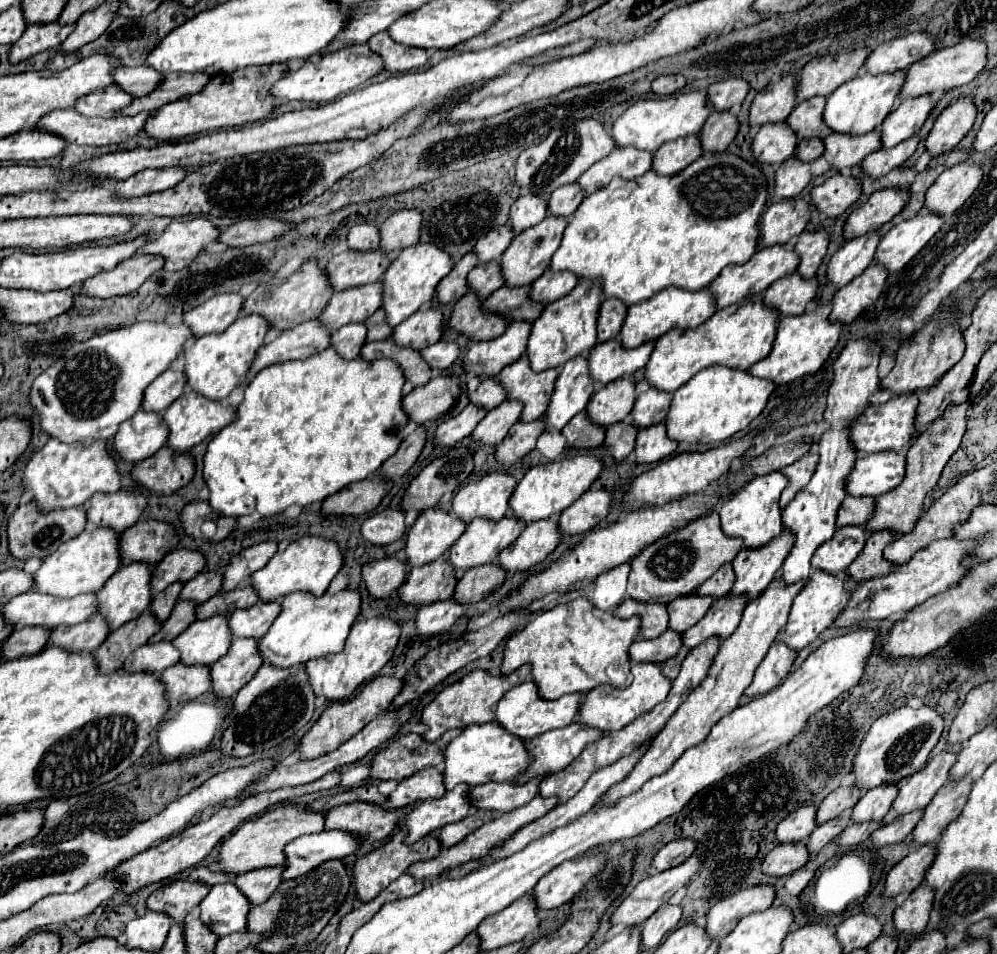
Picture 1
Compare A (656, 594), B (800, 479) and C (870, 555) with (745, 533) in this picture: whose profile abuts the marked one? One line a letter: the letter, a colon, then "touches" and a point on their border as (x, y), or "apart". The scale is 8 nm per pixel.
A: touches (727, 535)
B: touches (782, 490)
C: apart

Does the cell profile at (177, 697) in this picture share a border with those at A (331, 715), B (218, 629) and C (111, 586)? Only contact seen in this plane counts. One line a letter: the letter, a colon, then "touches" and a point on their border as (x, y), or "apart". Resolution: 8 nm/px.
A: apart
B: touches (194, 664)
C: apart

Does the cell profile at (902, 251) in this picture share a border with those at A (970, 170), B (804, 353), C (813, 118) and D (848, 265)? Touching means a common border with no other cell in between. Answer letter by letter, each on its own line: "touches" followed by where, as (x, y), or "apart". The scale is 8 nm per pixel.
A: touches (935, 213)
B: apart
C: apart
D: touches (876, 249)

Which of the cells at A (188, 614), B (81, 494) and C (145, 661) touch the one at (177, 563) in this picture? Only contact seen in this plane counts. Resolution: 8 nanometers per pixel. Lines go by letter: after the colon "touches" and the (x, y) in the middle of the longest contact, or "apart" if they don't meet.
A: apart
B: apart
C: apart

